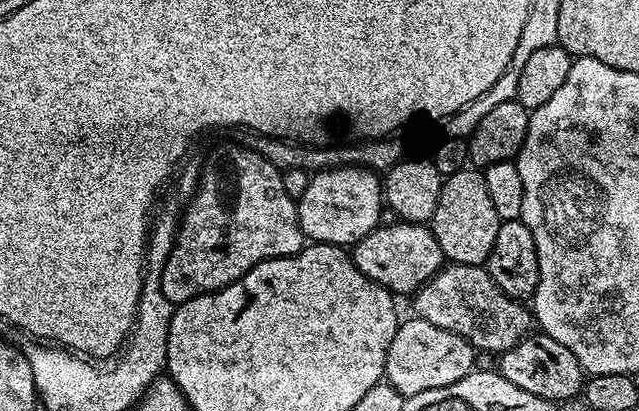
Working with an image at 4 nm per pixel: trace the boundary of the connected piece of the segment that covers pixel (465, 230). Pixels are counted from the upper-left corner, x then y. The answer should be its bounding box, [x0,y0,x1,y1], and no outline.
[429,166,502,265]

